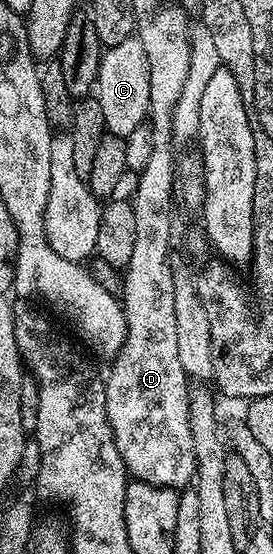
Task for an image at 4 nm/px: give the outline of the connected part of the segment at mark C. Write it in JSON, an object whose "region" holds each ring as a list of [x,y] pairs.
{"region":[[[140,37],[123,40],[123,44],[108,47],[102,53],[95,95],[95,106],[102,114],[105,129],[119,139],[126,140],[146,119],[149,112],[149,61],[143,52]]]}

